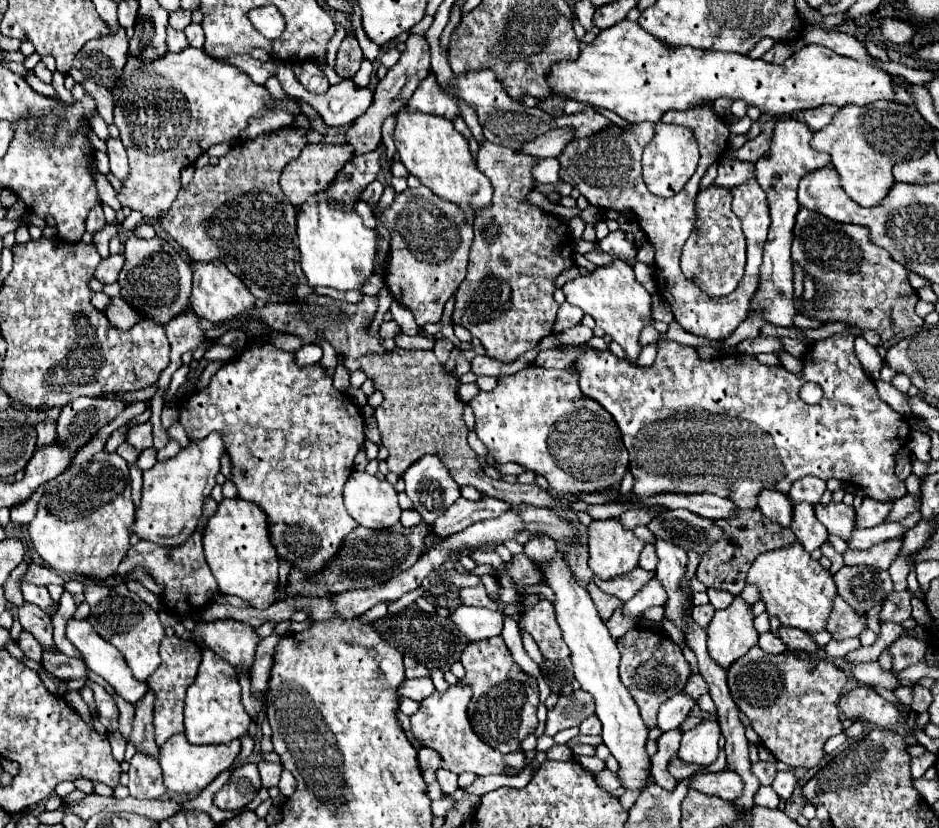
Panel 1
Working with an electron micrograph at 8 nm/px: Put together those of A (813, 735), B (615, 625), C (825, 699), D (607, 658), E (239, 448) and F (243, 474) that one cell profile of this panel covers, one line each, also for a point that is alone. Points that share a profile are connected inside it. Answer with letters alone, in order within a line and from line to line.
A C
B
D
E F

